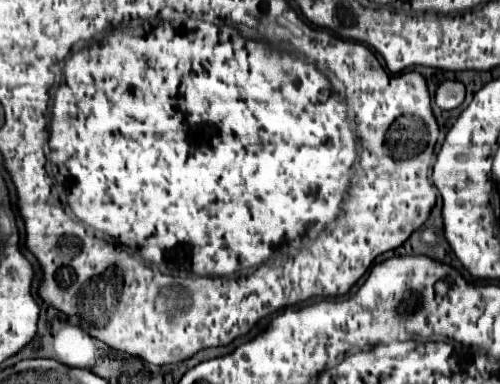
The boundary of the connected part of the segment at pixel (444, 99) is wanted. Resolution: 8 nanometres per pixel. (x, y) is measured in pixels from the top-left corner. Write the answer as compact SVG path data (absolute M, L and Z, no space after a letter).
M445 80L439 88L437 88L437 96L435 102L441 110L453 110L459 104L463 104L465 100L465 86L457 80Z

